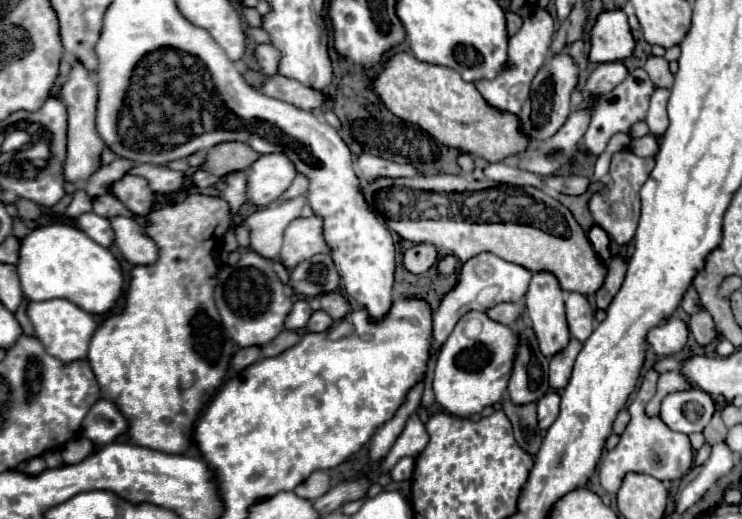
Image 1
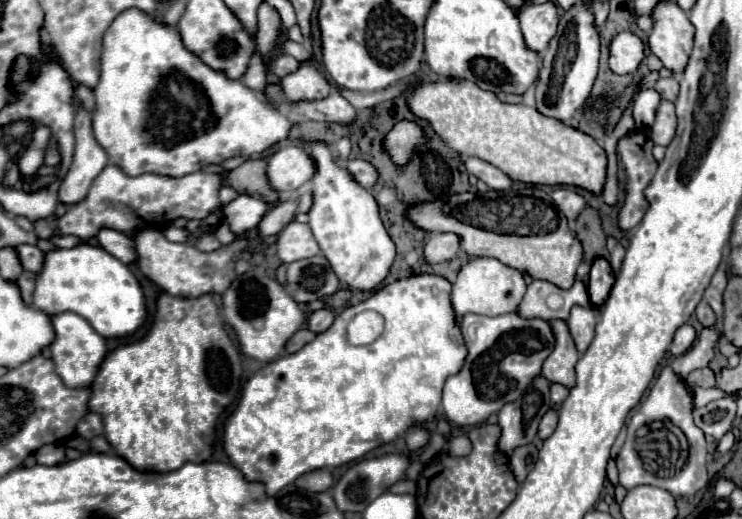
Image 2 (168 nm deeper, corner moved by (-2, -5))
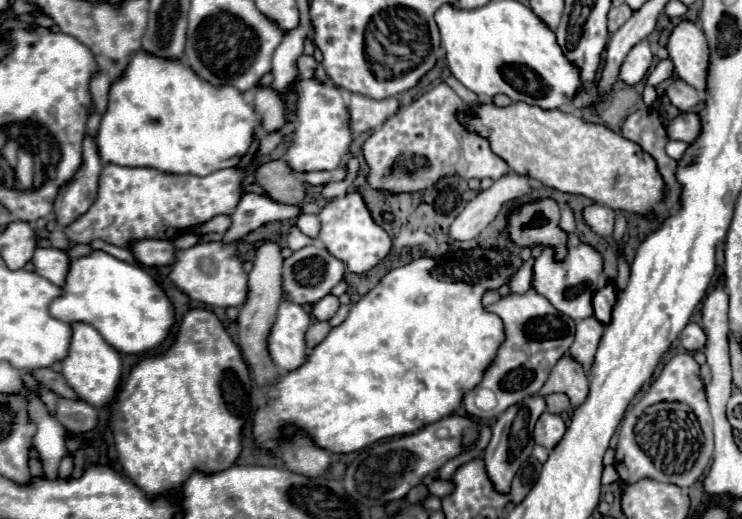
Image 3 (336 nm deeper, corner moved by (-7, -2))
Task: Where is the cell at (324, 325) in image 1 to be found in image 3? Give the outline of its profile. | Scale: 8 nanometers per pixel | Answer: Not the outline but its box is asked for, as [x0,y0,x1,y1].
[312,294,340,320]

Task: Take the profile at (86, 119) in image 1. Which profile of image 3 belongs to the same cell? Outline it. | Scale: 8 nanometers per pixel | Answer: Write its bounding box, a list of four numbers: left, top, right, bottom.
[54,136,102,226]

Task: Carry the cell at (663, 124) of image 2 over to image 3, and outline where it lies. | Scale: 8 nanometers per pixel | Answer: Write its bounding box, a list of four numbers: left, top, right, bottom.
[666,112,700,144]

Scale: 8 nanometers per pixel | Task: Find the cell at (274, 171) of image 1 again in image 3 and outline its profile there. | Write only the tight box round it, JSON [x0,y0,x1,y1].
[286,80,352,172]

